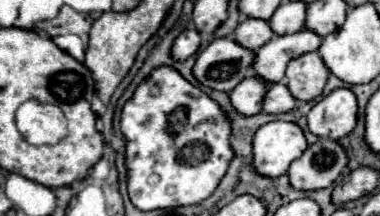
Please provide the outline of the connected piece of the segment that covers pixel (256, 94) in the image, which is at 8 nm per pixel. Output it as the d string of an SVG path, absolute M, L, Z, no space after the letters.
M254 77L240 81L228 93L232 107L244 117L258 115L262 111L262 95L266 95L266 87L270 87L270 83L258 83Z

